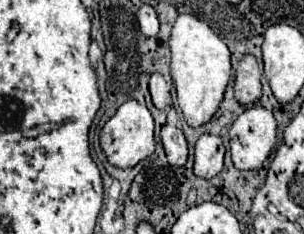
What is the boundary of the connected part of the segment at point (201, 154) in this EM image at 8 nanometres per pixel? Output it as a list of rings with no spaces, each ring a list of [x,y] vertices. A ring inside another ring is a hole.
[[[204,133],[194,147],[194,173],[210,179],[224,167],[224,145],[220,135]]]

